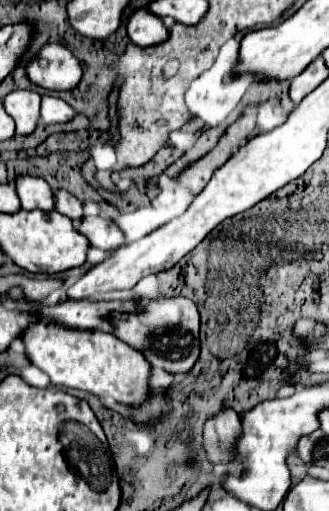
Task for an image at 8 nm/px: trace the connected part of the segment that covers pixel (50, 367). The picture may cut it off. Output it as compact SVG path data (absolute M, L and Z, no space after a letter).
M30 326L22 336L28 358L34 366L50 376L52 384L84 390L98 398L110 396L118 404L138 408L150 396L150 362L130 344L118 340L114 334L96 330L94 334L74 334L62 326Z

